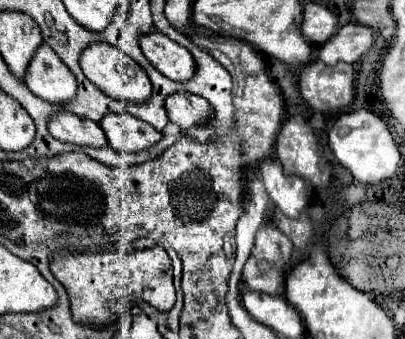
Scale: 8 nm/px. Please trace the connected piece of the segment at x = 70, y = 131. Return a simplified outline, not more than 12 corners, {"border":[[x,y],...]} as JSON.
{"border":[[55,112],[51,136],[79,146],[107,144],[97,122],[71,112]]}

